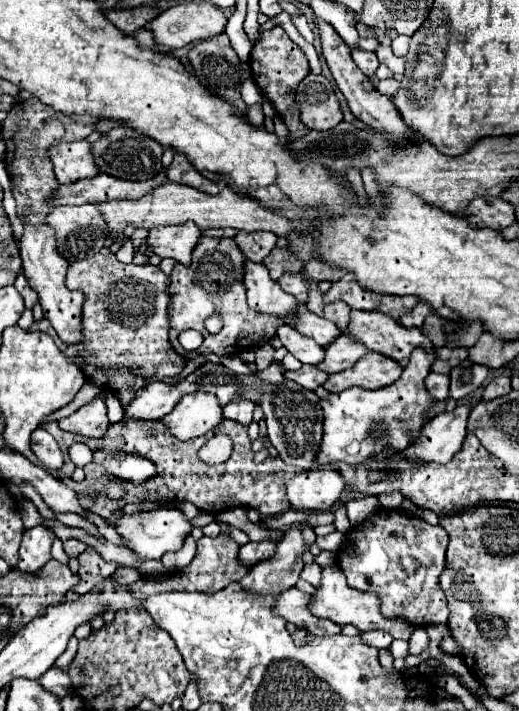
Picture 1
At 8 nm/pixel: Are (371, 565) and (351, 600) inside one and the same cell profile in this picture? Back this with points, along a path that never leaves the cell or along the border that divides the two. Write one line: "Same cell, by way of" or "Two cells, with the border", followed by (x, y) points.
Two cells, with the border (335, 564), (343, 570), (347, 583), (351, 587), (354, 587), (357, 591), (373, 592), (379, 596), (380, 610), (385, 617), (400, 617), (416, 628)

